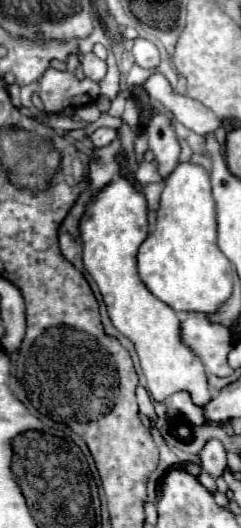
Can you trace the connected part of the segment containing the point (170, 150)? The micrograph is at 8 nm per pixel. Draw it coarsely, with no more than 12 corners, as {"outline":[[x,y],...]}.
{"outline":[[156,113],[146,127],[160,175],[178,165],[178,137],[170,117]]}

